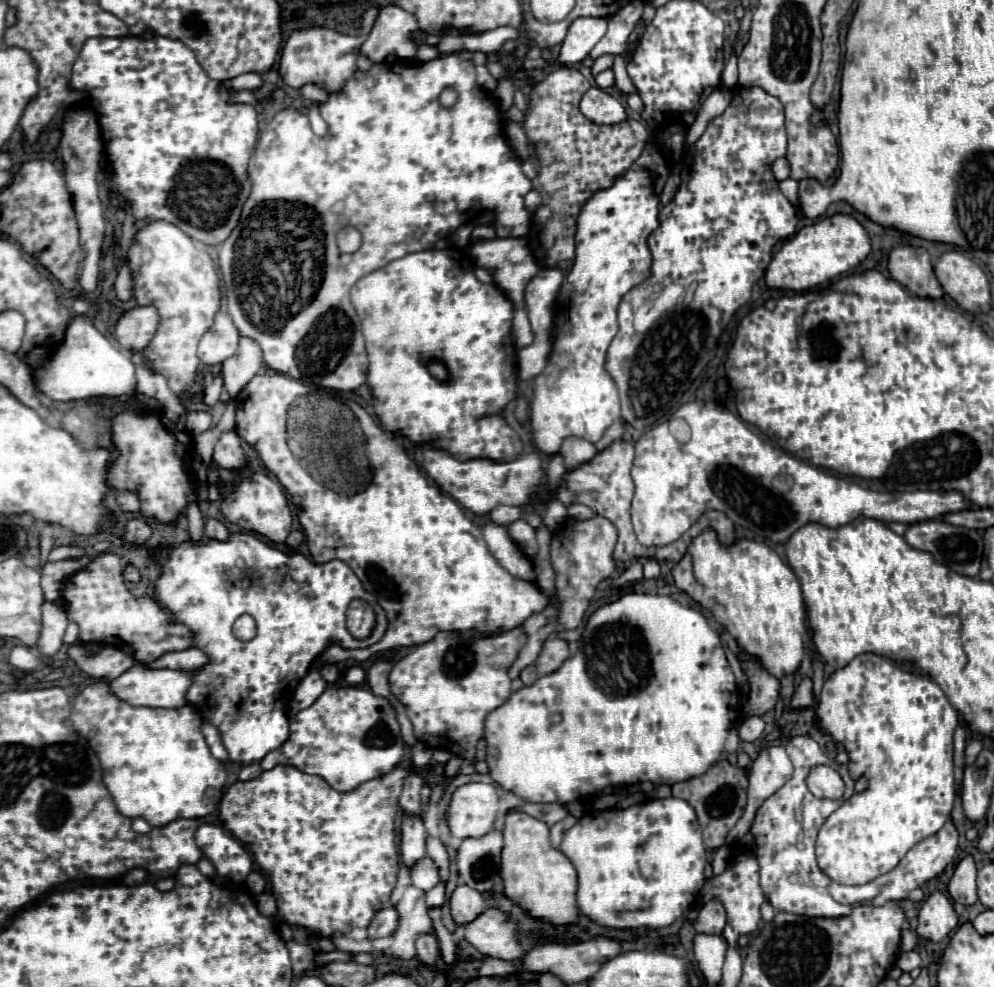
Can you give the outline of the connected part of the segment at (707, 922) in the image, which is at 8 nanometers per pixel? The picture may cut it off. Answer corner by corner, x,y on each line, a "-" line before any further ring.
710,900
700,908
700,914
694,922
698,934
722,934
726,924
726,910
718,900

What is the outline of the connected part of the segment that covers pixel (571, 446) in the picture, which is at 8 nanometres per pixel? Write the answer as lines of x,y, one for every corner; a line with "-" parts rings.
566,438
566,442
562,442
560,446
560,454
564,456
565,468
568,471
592,460
596,454
596,448
584,438

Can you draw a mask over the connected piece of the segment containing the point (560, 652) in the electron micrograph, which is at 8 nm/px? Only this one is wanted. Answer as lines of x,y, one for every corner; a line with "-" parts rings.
550,638
542,646
542,652
540,652
538,660
532,666
528,666
528,668
524,668
520,672
520,680
528,686
534,680
538,680
538,678
542,678
542,676
552,674
554,670
558,670
568,656
570,656
568,644
564,640
560,640
560,638

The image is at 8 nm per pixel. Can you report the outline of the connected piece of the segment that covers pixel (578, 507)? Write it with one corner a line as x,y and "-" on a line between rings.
572,504
568,508
568,516
574,518
574,520
588,520
594,516
594,512
588,508
588,506
582,506
582,504

